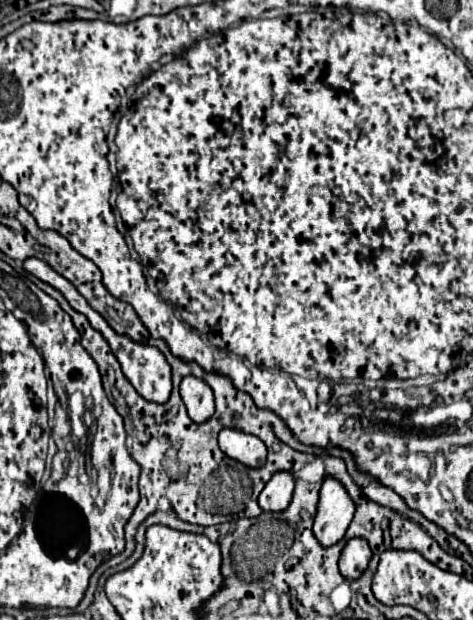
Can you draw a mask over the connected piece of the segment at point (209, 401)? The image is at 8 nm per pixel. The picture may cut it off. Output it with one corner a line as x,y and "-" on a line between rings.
186,376
180,384
180,394
194,422
206,422
214,414
214,394
204,380

